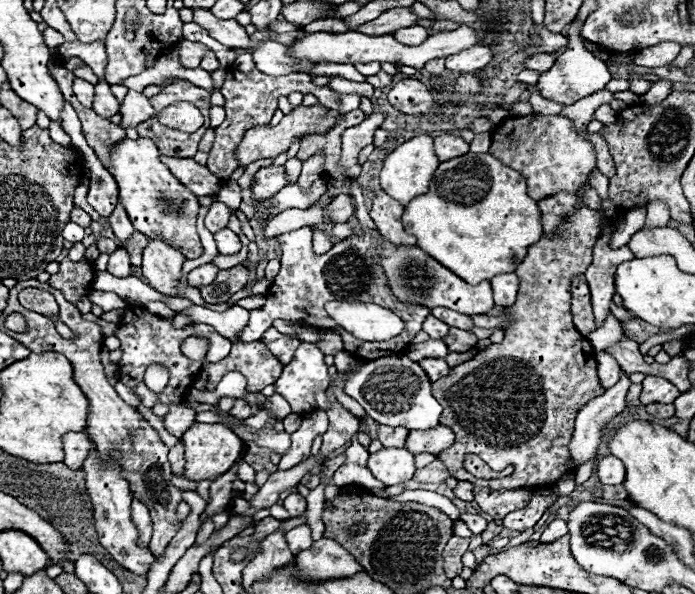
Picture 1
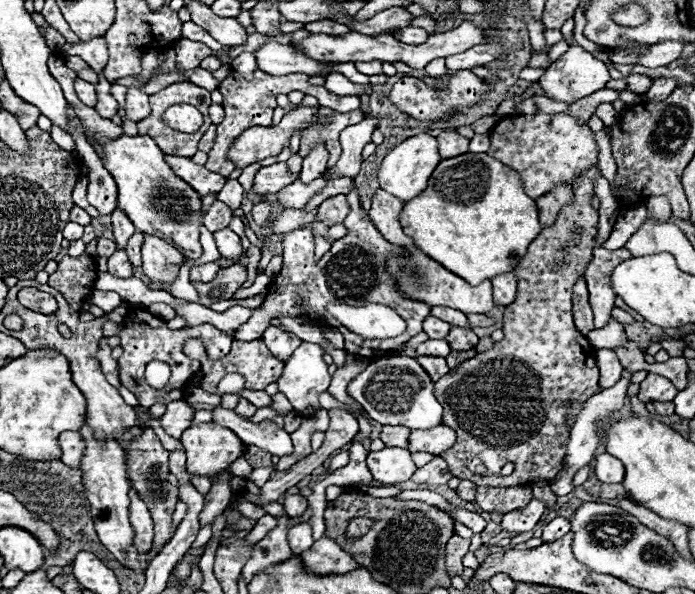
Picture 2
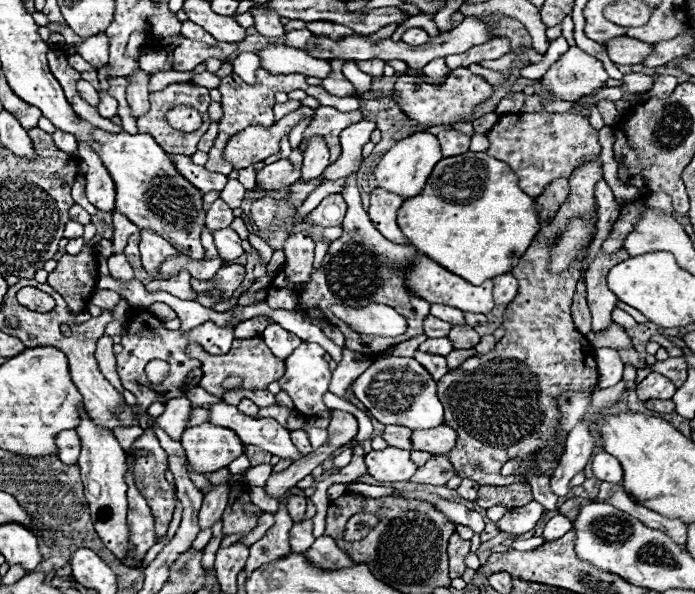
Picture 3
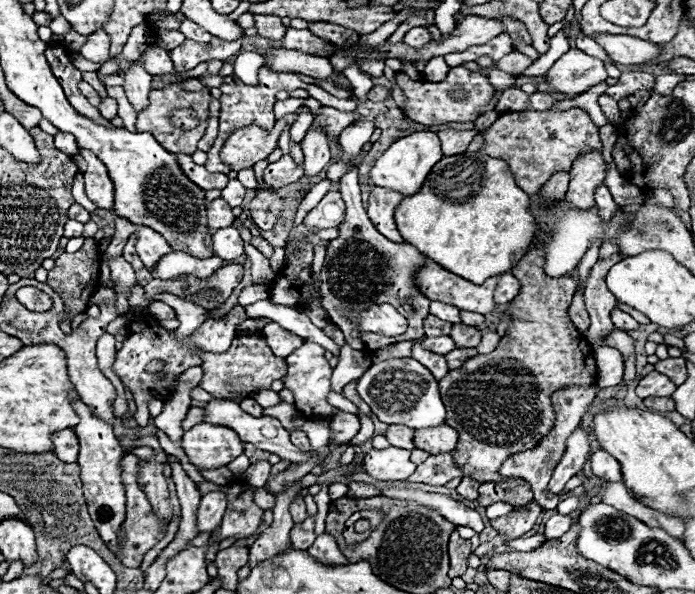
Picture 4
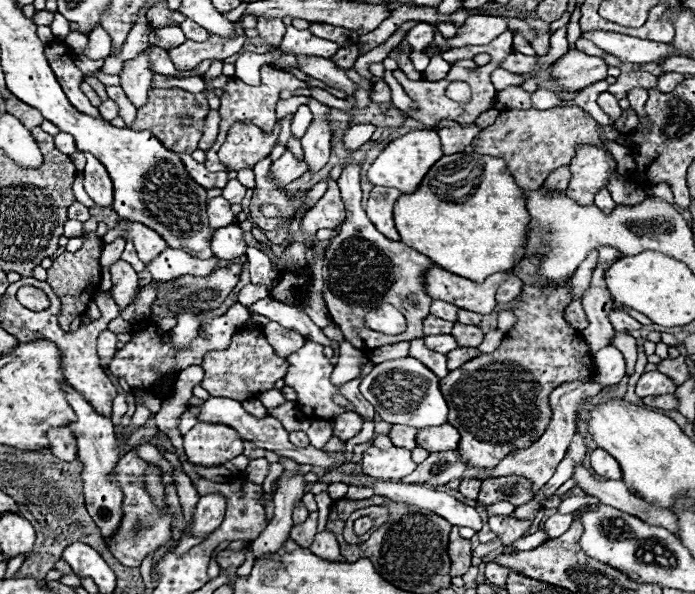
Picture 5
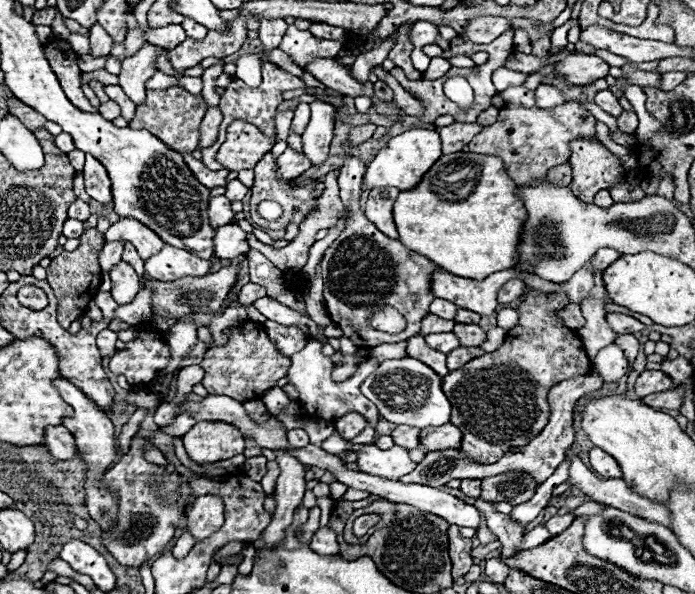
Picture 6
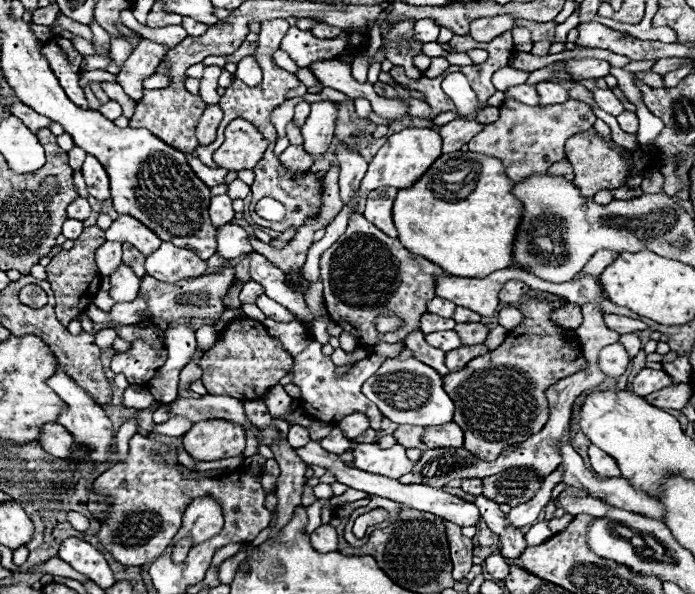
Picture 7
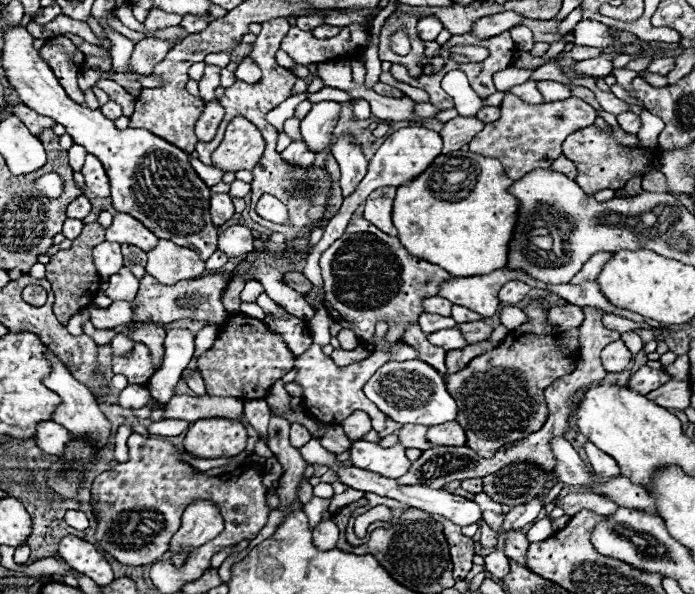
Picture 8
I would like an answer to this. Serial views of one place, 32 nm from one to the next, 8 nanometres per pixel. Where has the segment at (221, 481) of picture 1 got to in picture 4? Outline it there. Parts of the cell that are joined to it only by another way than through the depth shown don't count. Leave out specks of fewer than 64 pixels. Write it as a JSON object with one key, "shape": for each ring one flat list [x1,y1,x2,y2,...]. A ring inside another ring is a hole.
{"shape":[[216,490,202,496,200,508,198,508,198,532,214,530,224,516,226,510,226,494]]}

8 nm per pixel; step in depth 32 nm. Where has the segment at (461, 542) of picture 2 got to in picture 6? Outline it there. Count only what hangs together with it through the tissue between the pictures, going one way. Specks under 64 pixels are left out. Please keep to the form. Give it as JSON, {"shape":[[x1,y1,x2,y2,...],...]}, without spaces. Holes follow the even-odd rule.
{"shape":[[454,524,448,530,448,538,450,538,448,552,450,552,450,560,452,560,452,578,460,578,472,566,472,556,470,556,472,542,468,538,462,538]]}

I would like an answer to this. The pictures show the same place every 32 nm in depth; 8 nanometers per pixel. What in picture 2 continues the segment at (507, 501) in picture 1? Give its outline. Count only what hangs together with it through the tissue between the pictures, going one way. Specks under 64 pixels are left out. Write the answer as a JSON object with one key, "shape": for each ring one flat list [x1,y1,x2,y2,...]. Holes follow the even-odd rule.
{"shape":[[512,486,512,488,476,488,476,502,484,512,510,512,524,508,532,500,530,486]]}

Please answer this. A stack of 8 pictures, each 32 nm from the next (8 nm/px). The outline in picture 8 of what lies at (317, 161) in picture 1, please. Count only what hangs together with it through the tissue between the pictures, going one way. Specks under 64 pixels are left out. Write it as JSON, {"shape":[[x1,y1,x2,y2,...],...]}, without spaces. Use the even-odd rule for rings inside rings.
{"shape":[[316,102,312,104,312,110,308,116,302,120,302,136,306,146,312,152,324,152,330,146,330,140,340,114,340,104,338,102]]}

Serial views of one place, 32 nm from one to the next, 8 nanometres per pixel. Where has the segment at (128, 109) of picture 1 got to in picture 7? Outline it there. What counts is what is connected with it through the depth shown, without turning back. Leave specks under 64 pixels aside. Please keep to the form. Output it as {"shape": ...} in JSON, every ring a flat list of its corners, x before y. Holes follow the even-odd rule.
{"shape":[[142,40,134,50,134,54,124,62,116,78,118,78,118,84,134,102,142,100,142,90,144,90,142,82,156,72,156,66,166,52,168,52,166,46,150,40]]}

